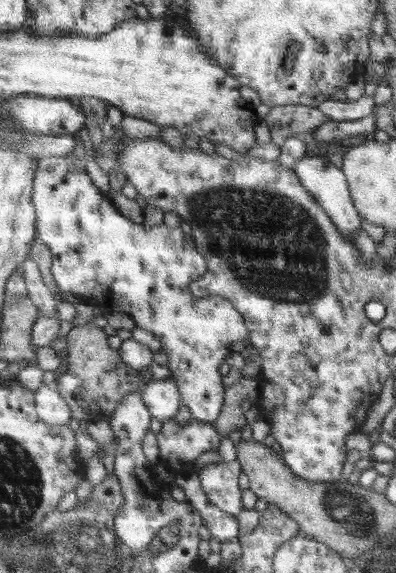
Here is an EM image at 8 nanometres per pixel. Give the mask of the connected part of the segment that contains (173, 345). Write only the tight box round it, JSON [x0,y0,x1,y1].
[32,155,251,423]

